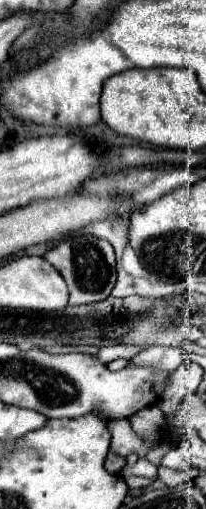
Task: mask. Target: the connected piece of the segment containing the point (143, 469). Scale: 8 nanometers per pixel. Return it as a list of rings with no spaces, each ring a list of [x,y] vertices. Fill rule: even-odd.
[[[139,458],[135,466],[131,466],[129,470],[121,470],[121,476],[125,474],[135,474],[135,476],[147,476],[151,480],[157,478],[157,466],[151,464],[147,458]]]

